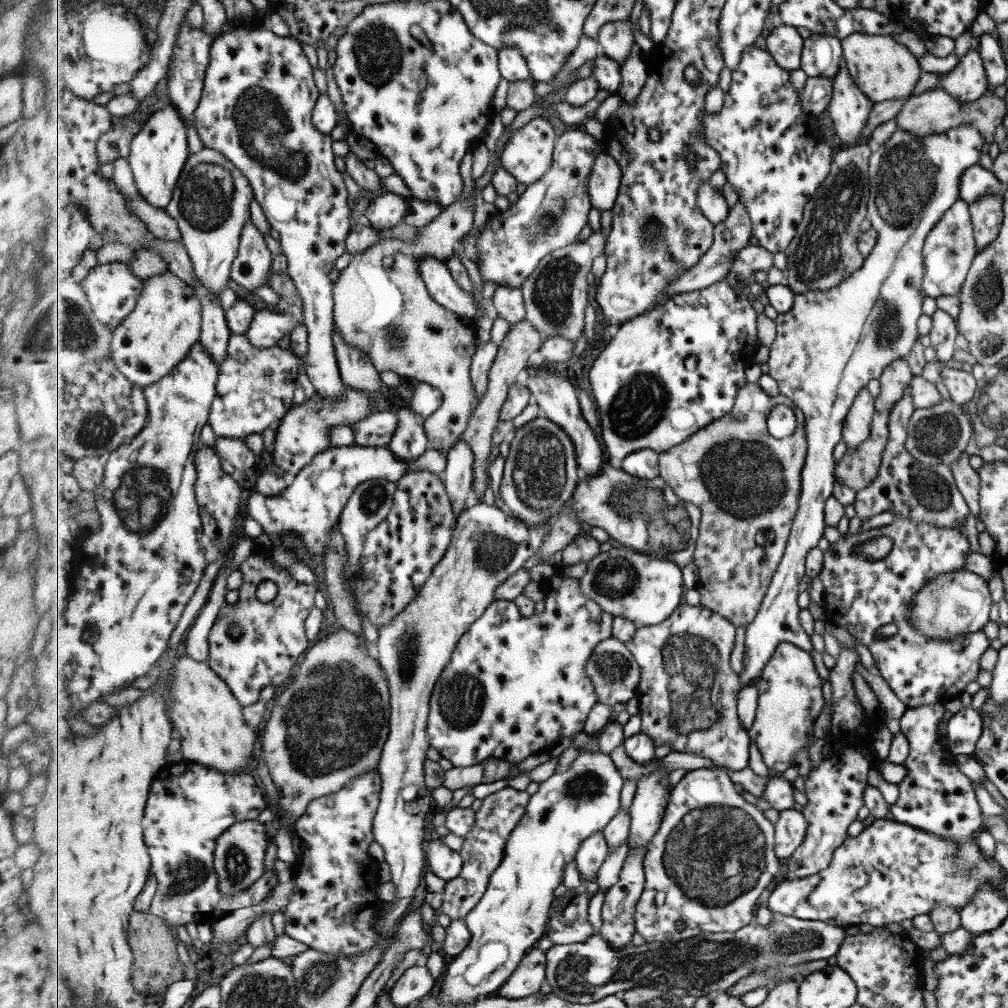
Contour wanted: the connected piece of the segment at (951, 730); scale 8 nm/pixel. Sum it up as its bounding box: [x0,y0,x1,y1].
[945,707,982,755]

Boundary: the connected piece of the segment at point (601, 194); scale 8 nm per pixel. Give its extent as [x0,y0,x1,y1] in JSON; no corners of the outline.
[589,152,623,210]

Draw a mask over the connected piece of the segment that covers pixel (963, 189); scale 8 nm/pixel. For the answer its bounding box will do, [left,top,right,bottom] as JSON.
[958,165,1004,204]

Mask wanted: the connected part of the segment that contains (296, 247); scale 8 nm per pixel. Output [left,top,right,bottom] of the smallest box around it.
[195,24,353,400]

